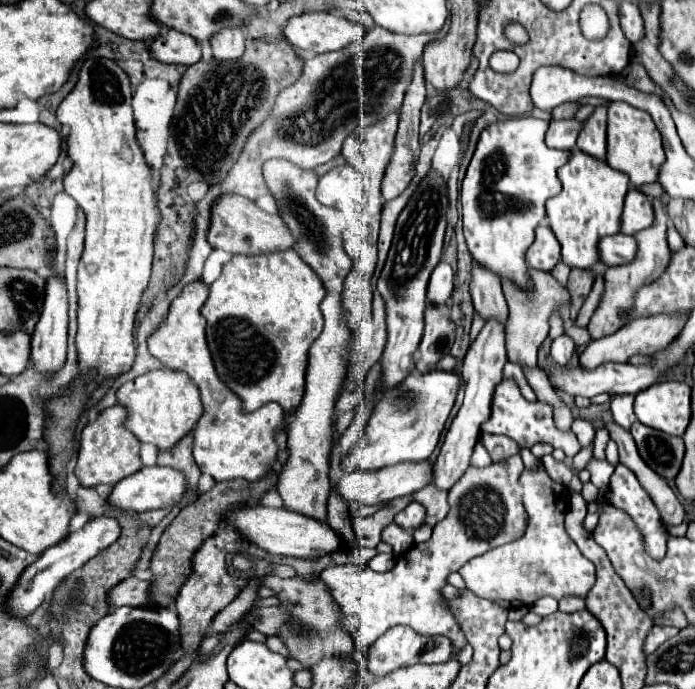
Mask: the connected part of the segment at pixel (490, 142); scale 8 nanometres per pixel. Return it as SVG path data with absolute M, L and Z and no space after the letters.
M507 118L489 124L477 142L475 154L467 168L463 190L461 190L461 206L463 206L463 232L469 246L471 256L497 272L501 278L511 278L523 288L531 286L529 282L529 266L525 264L525 250L531 246L535 228L545 220L545 200L561 192L561 182L557 178L557 168L563 166L569 158L565 150L547 148L543 138L547 130L545 120L537 118Z

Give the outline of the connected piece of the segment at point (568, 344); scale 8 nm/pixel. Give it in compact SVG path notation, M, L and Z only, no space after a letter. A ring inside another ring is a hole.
M561 334L561 336L555 338L553 344L551 344L551 358L553 358L553 362L565 366L565 364L569 362L573 350L575 350L573 338L569 338L567 334Z

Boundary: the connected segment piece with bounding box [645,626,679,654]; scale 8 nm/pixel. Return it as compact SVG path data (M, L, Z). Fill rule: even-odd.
M655 626L651 632L649 632L649 638L645 642L645 654L651 654L651 650L657 650L657 646L661 642L665 642L667 638L671 638L673 634L677 634L679 628L675 626Z

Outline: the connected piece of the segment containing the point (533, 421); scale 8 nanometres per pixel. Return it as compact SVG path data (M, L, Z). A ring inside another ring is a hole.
M507 378L497 384L495 394L493 394L493 404L491 404L491 416L481 426L481 430L489 432L489 434L505 434L505 436L513 438L519 446L525 446L525 448L531 448L537 442L547 442L553 448L561 448L567 454L567 458L573 458L579 452L579 442L577 442L573 430L565 432L565 430L559 430L555 426L553 406L549 406L545 402L539 402L539 400L535 400L535 402L525 400L517 382L507 380Z

